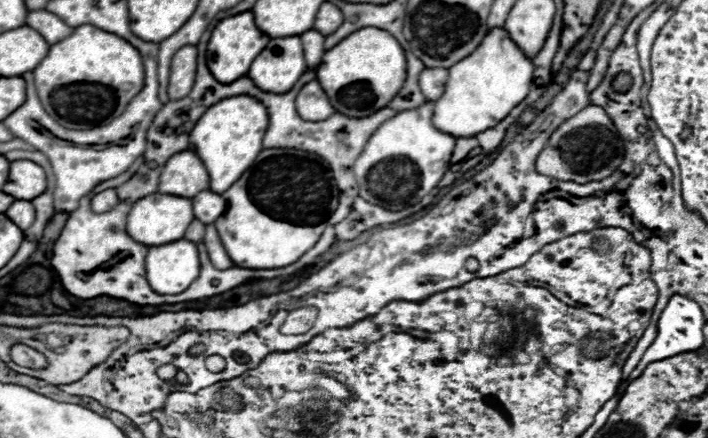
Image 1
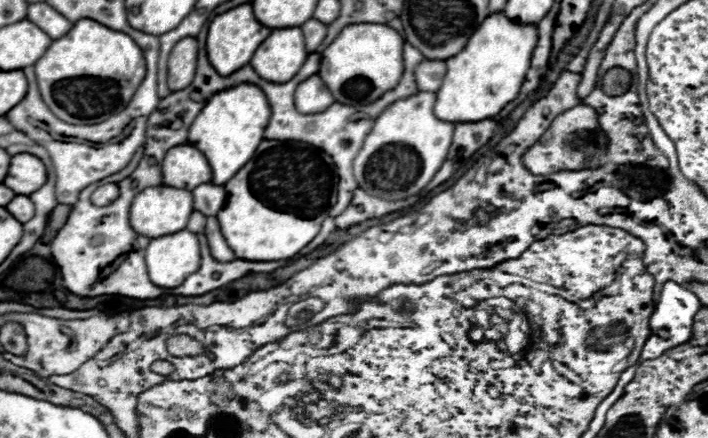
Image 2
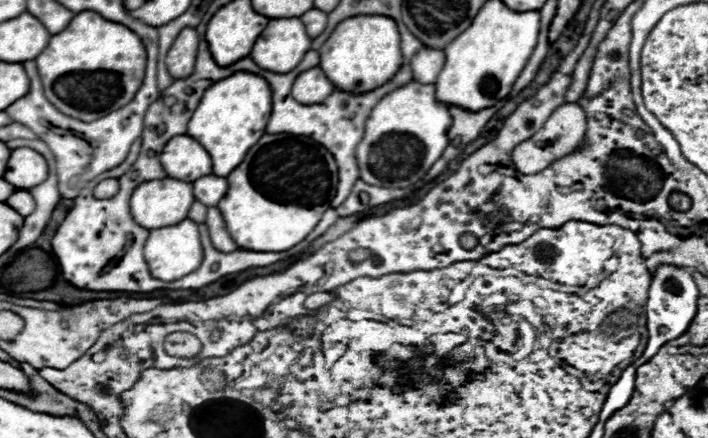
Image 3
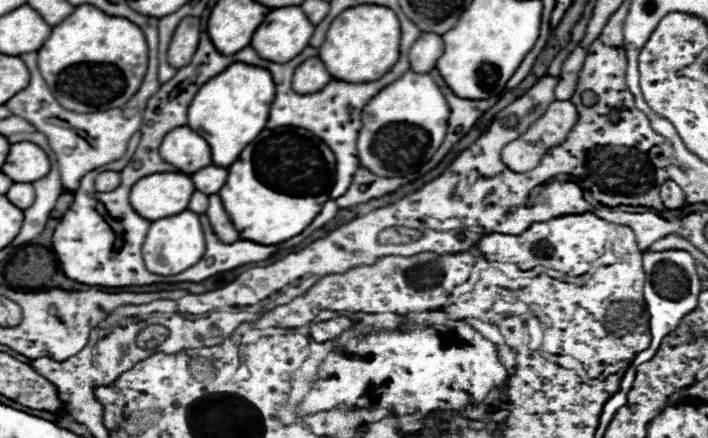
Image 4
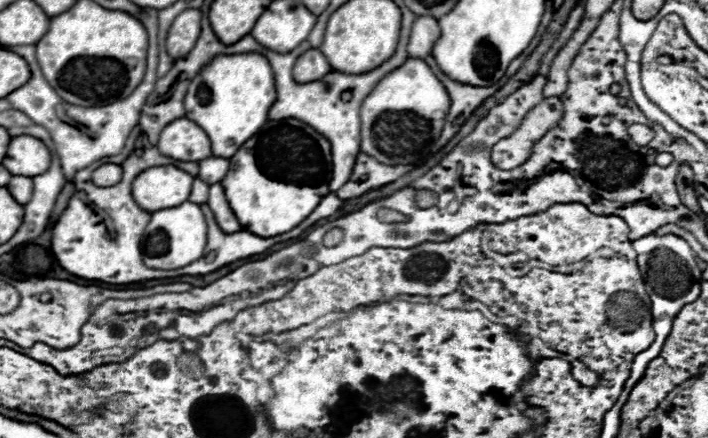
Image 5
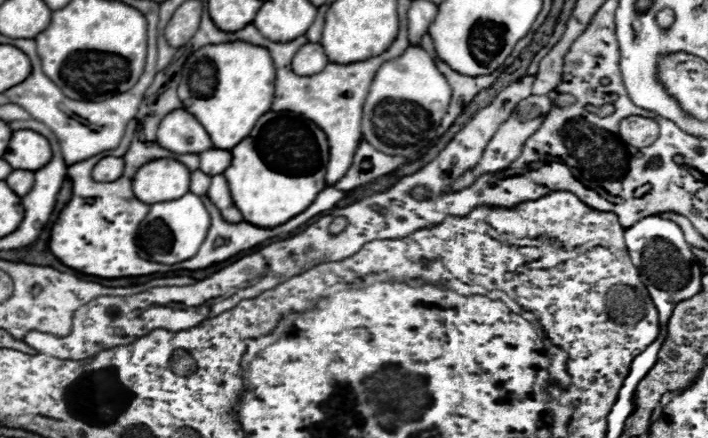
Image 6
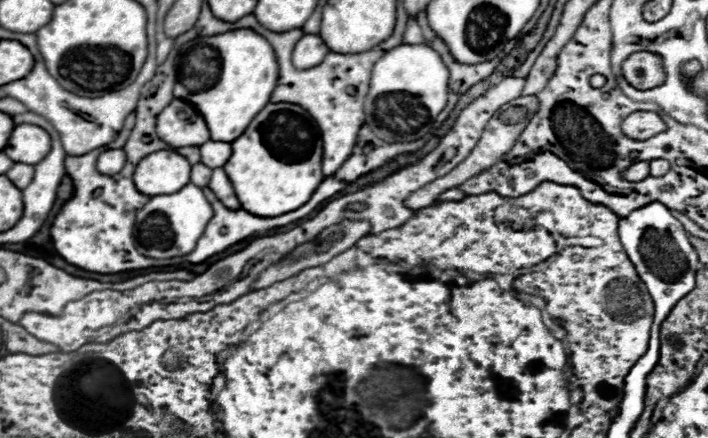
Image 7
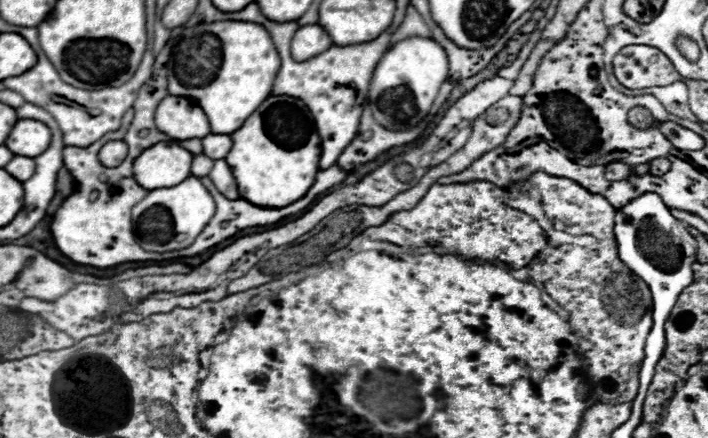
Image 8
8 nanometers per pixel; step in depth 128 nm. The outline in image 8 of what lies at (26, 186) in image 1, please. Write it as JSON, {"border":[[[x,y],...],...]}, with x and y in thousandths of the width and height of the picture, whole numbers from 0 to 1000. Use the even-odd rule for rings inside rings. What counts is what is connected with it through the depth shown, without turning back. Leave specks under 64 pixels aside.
{"border":[[[28,269],[25,288],[14,301],[14,315],[6,324],[20,352],[48,361],[71,333],[71,292],[56,274]]]}

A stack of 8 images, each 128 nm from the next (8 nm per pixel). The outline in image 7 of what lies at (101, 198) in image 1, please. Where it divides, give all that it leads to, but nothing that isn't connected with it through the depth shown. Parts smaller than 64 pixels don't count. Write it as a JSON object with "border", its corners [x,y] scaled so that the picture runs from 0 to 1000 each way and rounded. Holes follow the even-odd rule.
{"border":[[[169,338],[169,342],[150,342],[138,356],[138,393],[144,397],[167,397],[172,384],[175,384],[175,370],[178,370],[178,347]]]}

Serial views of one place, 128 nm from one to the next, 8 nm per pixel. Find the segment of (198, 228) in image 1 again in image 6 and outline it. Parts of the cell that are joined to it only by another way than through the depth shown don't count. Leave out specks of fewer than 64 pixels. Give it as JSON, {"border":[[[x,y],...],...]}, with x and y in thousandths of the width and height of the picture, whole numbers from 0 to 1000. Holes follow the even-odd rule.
{"border":[[[274,388],[268,406],[268,438],[285,447],[294,438],[294,425],[297,425],[297,402],[285,397],[285,388]]]}

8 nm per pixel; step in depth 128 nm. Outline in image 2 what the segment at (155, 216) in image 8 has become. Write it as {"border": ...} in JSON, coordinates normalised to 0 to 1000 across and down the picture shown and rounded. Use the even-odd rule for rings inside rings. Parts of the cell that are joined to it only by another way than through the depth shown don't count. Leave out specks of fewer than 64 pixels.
{"border":[[[268,525],[215,543],[206,566],[209,630],[220,653],[249,658],[282,612],[280,539]]]}

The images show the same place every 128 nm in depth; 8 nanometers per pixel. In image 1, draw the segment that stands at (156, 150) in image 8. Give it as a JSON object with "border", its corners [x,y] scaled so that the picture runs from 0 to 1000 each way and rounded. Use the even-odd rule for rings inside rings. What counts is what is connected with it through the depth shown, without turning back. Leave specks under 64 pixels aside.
{"border":[[[218,438],[218,443],[209,443],[201,457],[189,461],[189,470],[181,489],[181,534],[198,557],[226,562],[226,557],[260,543],[260,530],[271,502],[274,502],[274,489],[271,489],[268,452],[251,452],[251,447]]]}

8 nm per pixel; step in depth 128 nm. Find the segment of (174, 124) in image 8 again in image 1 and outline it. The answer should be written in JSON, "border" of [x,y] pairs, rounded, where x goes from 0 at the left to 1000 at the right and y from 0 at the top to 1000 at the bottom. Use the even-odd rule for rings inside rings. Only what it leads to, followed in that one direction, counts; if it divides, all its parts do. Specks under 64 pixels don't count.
{"border":[[[268,342],[251,347],[234,370],[223,420],[223,438],[263,452],[274,452],[282,434],[291,429],[294,388],[285,379],[285,365]]]}

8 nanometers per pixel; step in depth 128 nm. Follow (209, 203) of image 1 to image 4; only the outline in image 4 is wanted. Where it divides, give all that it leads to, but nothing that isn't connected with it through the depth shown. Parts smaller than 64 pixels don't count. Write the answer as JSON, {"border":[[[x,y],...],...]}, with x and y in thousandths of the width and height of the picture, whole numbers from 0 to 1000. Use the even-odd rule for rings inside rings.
{"border":[[[297,374],[291,379],[291,388],[280,388],[280,397],[271,397],[271,416],[288,443],[305,443],[319,420],[319,402],[322,402],[322,384],[308,388],[308,379]]]}

